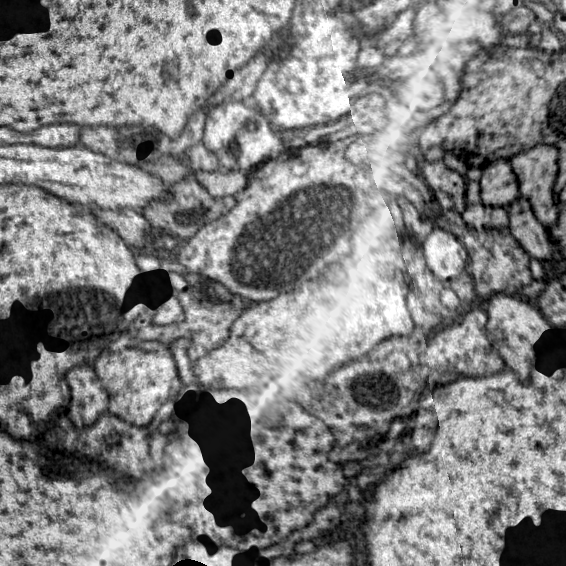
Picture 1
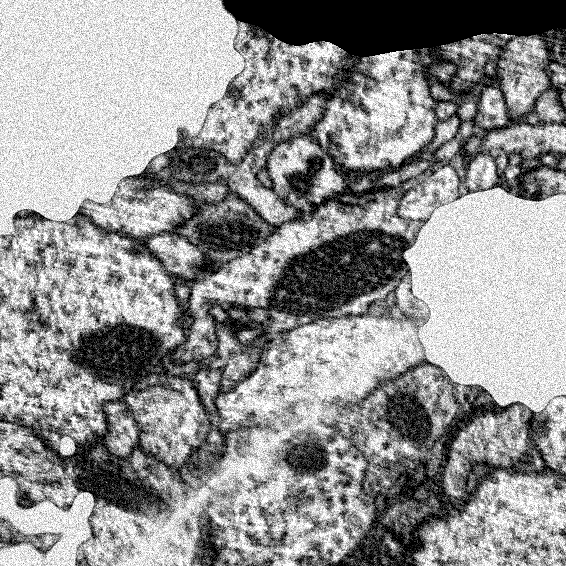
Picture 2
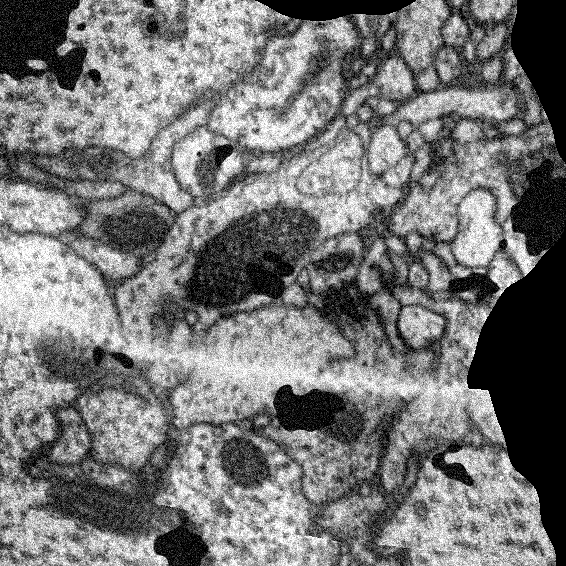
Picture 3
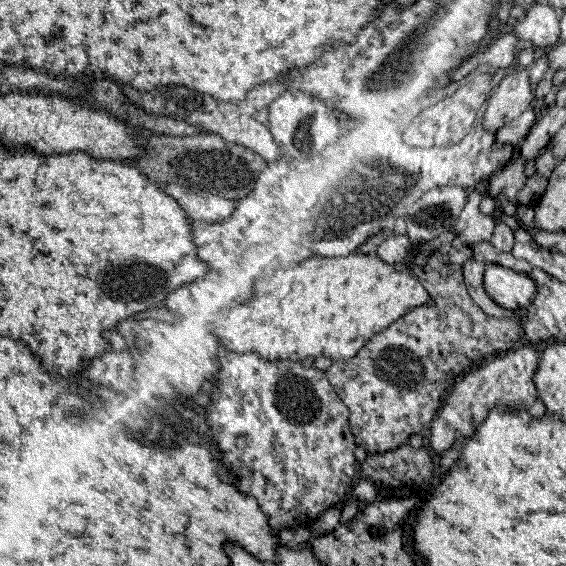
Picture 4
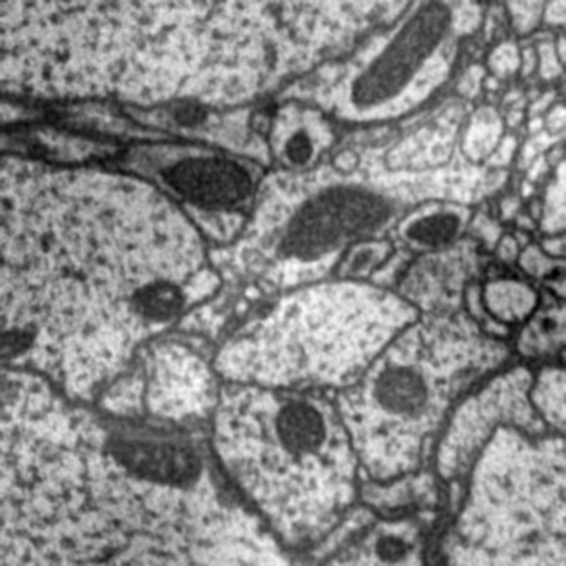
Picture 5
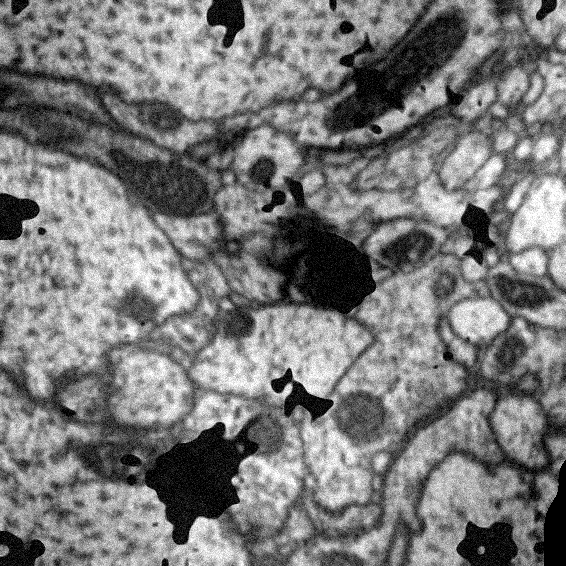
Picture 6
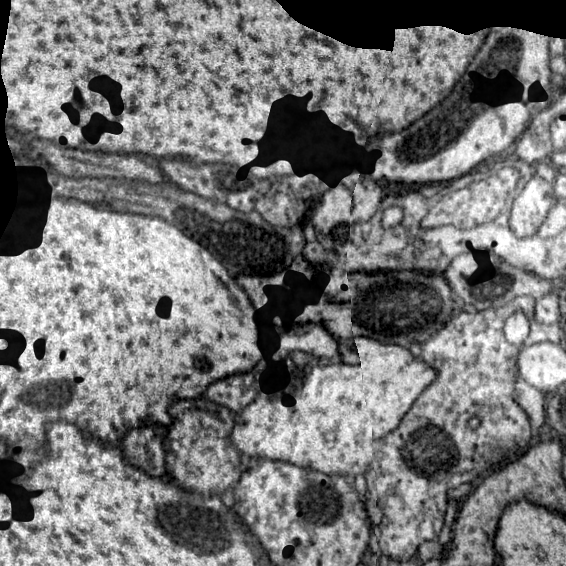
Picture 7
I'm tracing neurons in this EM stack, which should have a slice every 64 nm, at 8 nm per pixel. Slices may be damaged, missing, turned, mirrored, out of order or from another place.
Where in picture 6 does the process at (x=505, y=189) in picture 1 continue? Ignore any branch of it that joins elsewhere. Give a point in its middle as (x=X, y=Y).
(x=540, y=223)

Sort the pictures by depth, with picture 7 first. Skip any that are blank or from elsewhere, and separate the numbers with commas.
7, 6, 5, 4, 3, 2, 1

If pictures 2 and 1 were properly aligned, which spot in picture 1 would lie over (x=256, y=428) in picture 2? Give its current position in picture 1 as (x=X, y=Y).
(x=224, y=391)

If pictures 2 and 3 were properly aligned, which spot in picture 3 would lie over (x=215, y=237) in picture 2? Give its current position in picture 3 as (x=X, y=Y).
(x=129, y=233)

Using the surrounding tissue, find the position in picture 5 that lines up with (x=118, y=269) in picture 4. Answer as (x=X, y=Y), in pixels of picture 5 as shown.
(x=136, y=289)

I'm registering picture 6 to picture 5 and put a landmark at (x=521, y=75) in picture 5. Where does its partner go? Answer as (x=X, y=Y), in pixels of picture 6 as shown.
(x=524, y=100)

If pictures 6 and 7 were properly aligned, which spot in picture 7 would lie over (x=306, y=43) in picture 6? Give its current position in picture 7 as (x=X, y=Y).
(x=372, y=99)

